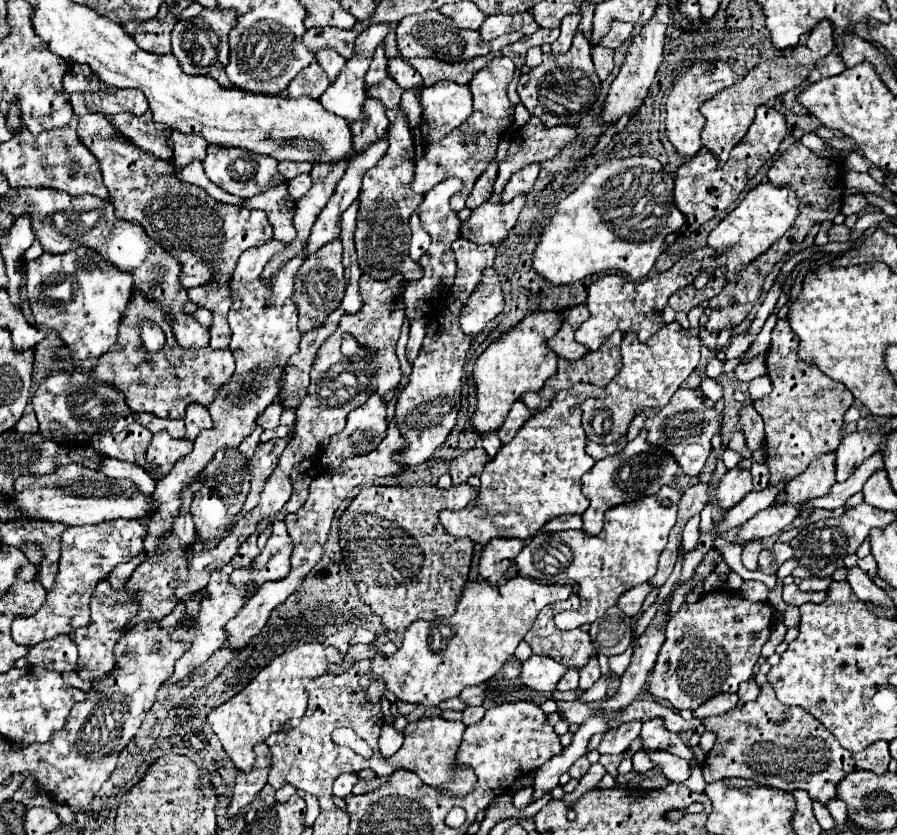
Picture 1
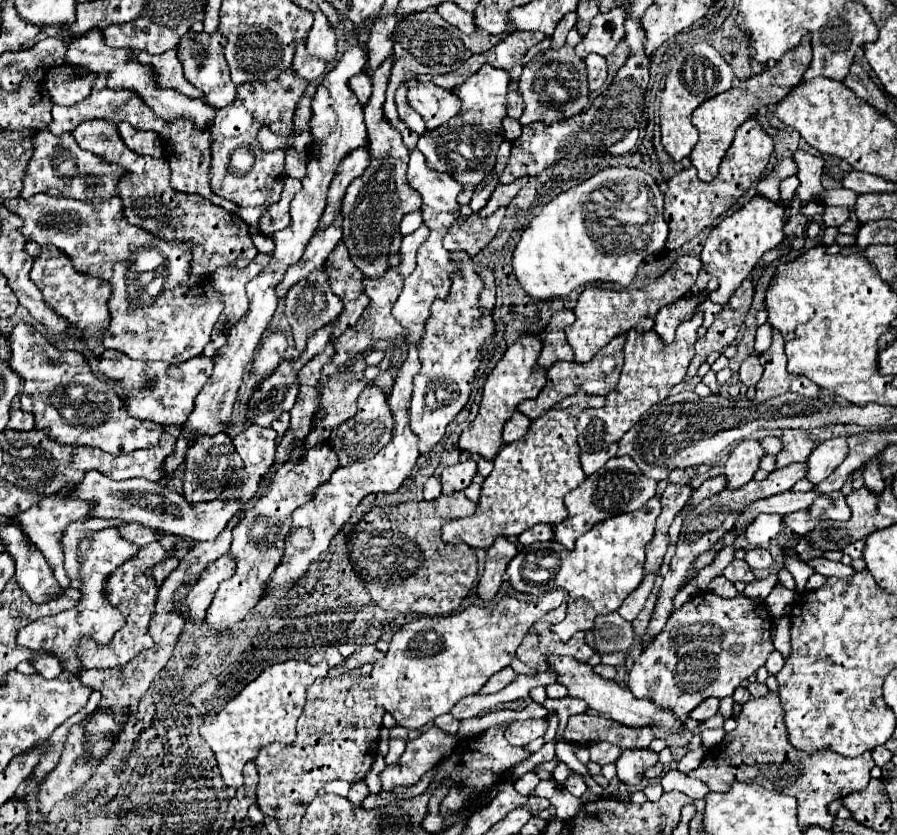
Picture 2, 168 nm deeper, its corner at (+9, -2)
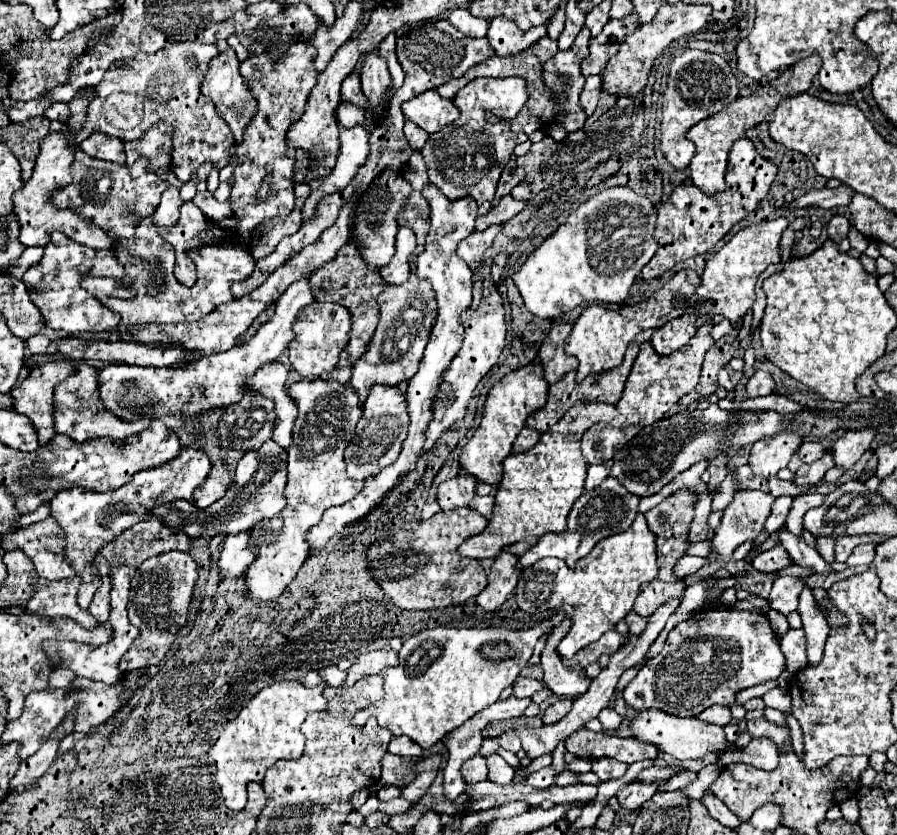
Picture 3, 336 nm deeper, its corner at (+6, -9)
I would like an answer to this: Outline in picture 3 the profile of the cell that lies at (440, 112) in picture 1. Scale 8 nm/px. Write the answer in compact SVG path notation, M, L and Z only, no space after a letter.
M436 89L402 103L402 113L426 133L436 133L460 117L460 109L450 99L440 97Z

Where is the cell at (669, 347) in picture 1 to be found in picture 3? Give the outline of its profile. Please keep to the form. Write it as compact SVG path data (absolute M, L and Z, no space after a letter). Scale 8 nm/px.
M706 323L698 327L696 335L678 351L672 355L658 355L650 341L640 343L640 353L632 365L632 371L628 375L624 393L620 401L616 403L616 409L620 415L612 423L594 423L582 437L582 453L588 463L608 463L618 449L622 449L644 425L654 423L656 419L662 419L666 411L678 403L678 399L686 393L690 393L700 377L700 367L702 367L702 357L714 343L710 339L712 325Z

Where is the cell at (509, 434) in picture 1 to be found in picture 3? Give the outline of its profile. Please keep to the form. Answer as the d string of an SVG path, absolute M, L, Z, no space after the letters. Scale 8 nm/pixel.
M522 427L522 431L518 433L514 445L512 445L512 453L522 453L522 451L528 451L530 447L534 447L540 439L540 433L532 427Z

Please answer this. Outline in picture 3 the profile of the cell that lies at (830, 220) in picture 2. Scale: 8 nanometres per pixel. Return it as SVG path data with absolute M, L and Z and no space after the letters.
M834 215L834 217L830 219L830 223L826 225L828 237L830 237L834 243L840 243L840 241L848 235L848 229L850 229L850 221L848 221L844 215Z

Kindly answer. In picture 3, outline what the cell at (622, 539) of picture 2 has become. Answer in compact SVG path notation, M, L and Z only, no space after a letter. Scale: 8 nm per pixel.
M638 513L636 521L628 531L616 533L614 537L606 537L606 541L600 541L594 545L594 549L580 561L576 561L576 567L570 569L568 565L562 565L562 569L554 571L554 593L542 601L542 605L534 605L530 597L526 597L526 577L518 579L516 585L516 601L518 607L526 613L530 611L550 611L550 609L570 609L572 619L572 631L562 639L558 653L564 657L572 657L578 649L594 643L602 637L602 633L614 629L618 621L624 619L624 615L632 609L638 589L642 583L652 581L658 575L656 567L656 543L654 533L650 533L646 525L646 517Z

